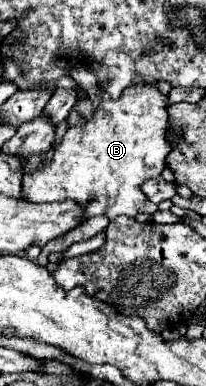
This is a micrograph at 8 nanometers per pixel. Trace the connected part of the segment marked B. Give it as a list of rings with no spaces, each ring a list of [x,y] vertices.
[[[143,82],[129,86],[117,100],[113,100],[107,92],[101,92],[101,104],[93,110],[93,118],[85,120],[83,126],[69,126],[65,136],[53,144],[53,158],[43,168],[23,176],[23,194],[27,200],[35,203],[40,200],[75,200],[79,204],[87,204],[87,216],[105,214],[111,220],[117,216],[137,216],[139,212],[155,214],[157,206],[143,198],[139,186],[163,172],[165,158],[173,150],[173,140],[181,140],[181,130],[171,128],[167,114],[167,96],[159,92],[157,84]]]

